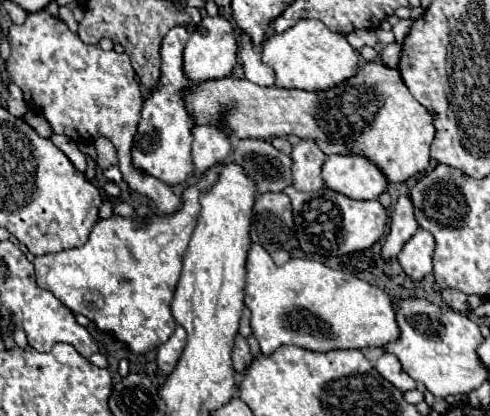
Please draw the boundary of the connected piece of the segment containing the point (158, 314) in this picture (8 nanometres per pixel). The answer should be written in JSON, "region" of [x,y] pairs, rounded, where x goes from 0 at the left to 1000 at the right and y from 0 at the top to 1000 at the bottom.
{"region":[[[455,392],[435,397],[410,425],[402,425],[398,440],[378,450],[369,469],[369,498],[357,512],[329,517],[312,507],[304,493],[284,493],[276,502],[276,522],[267,526],[247,522],[247,517],[227,517],[222,526],[206,526],[186,550],[182,575],[165,594],[129,599],[120,608],[96,608],[96,613],[71,618],[76,685],[88,695],[100,695],[145,748],[182,762],[206,796],[227,796],[243,820],[259,825],[259,834],[271,849],[300,849],[333,829],[361,786],[349,757],[349,724],[353,724],[357,690],[373,647],[373,608],[382,599],[382,584],[398,550],[398,531],[406,522],[406,502],[410,502],[406,469],[443,435],[451,401]]]}

